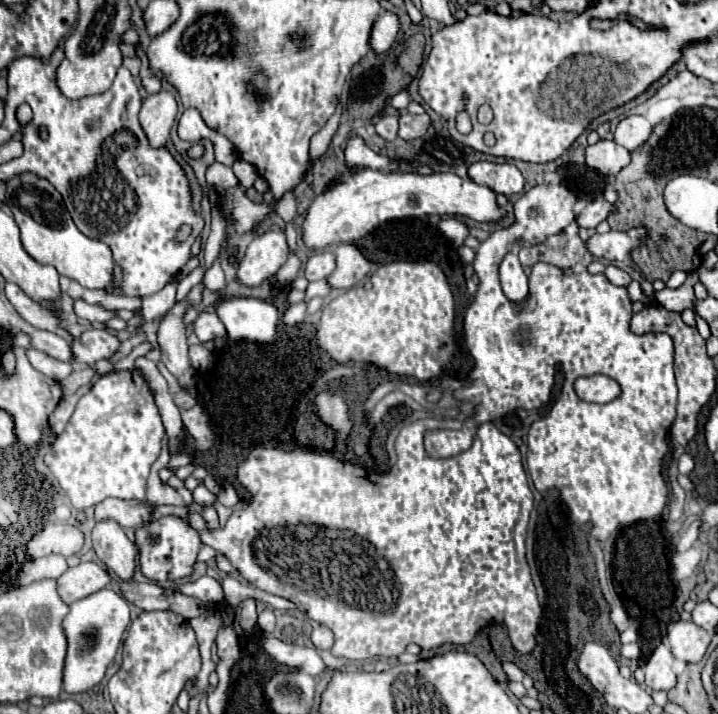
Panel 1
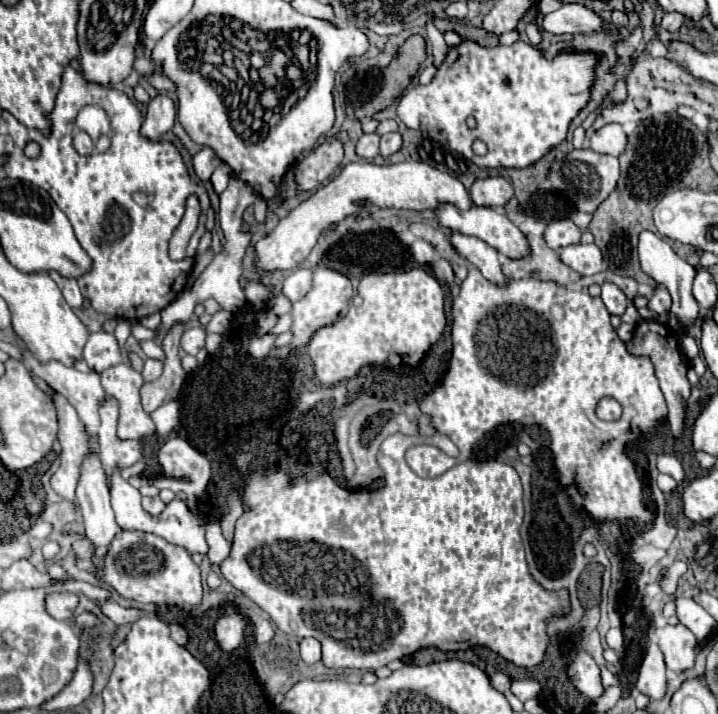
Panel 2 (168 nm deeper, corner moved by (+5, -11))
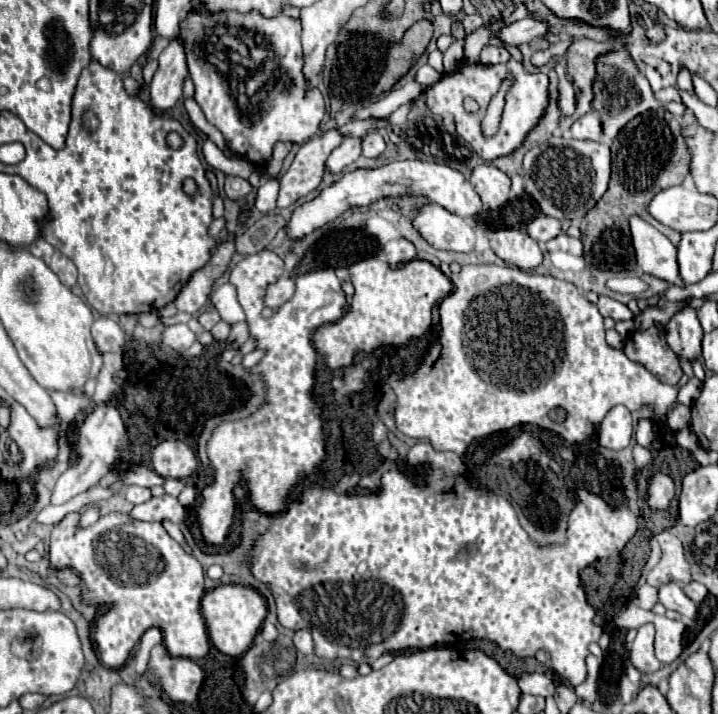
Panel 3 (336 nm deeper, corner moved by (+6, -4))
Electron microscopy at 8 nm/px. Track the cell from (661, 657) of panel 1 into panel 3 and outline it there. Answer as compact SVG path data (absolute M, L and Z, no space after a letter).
M643 624L637 628L637 636L633 640L633 646L629 650L629 658L633 666L645 674L657 672L661 668L661 662L655 658L655 648L653 648L653 636L655 628L653 624Z

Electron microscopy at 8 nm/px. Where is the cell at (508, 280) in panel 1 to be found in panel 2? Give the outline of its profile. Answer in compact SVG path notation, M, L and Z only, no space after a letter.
M452 233L450 241L468 261L472 261L482 271L482 275L490 283L494 285L510 283L510 279L502 271L498 251L494 251L488 243L482 243L480 239L474 239L474 237L466 237L462 233Z

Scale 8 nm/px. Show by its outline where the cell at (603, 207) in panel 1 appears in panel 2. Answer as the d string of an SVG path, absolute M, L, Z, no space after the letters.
M570 219L552 221L546 227L546 243L552 249L560 249L560 247L566 247L566 245L580 243L580 235L582 235L582 229Z

